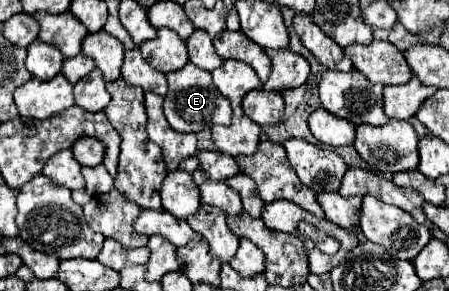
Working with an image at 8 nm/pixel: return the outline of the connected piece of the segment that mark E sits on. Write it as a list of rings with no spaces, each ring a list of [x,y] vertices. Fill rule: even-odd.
[[[192,62],[176,72],[168,72],[168,94],[164,96],[164,114],[168,124],[176,132],[200,132],[210,130],[216,124],[230,124],[232,120],[232,106],[230,102],[218,92],[212,82],[210,72],[202,72]]]

